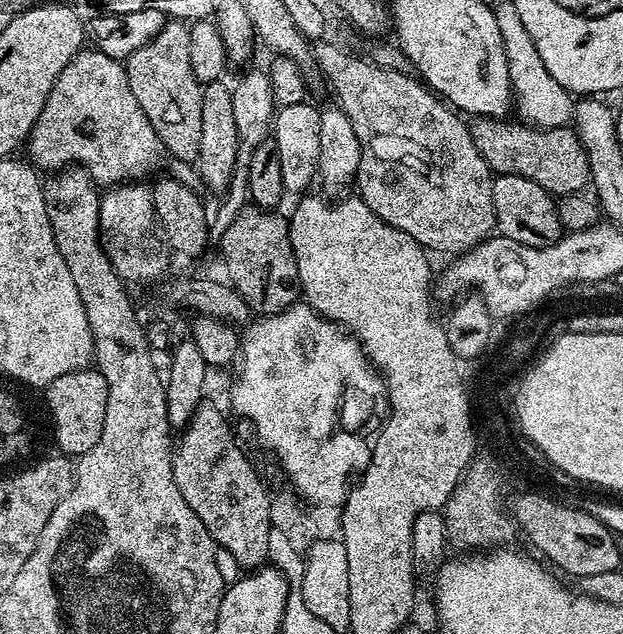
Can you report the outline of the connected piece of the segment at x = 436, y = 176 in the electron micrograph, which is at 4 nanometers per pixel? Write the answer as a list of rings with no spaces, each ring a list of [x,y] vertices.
[[[320,42],[315,45],[314,63],[316,62],[317,66],[328,75],[329,82],[336,87],[336,96],[340,99],[338,107],[345,112],[346,117],[353,123],[354,133],[357,134],[358,142],[361,144],[361,162],[357,168],[354,184],[356,188],[360,187],[358,195],[361,200],[366,202],[366,206],[370,206],[370,210],[374,210],[374,214],[378,214],[378,218],[382,218],[390,226],[410,234],[410,238],[417,240],[421,248],[431,250],[433,253],[436,251],[463,254],[491,237],[497,229],[493,204],[494,176],[471,138],[469,125],[465,121],[460,121],[459,118],[461,119],[461,117],[415,75],[407,76],[406,74],[398,74],[394,70],[386,70],[371,59],[359,60],[358,57],[343,52],[336,44],[324,43]]]

